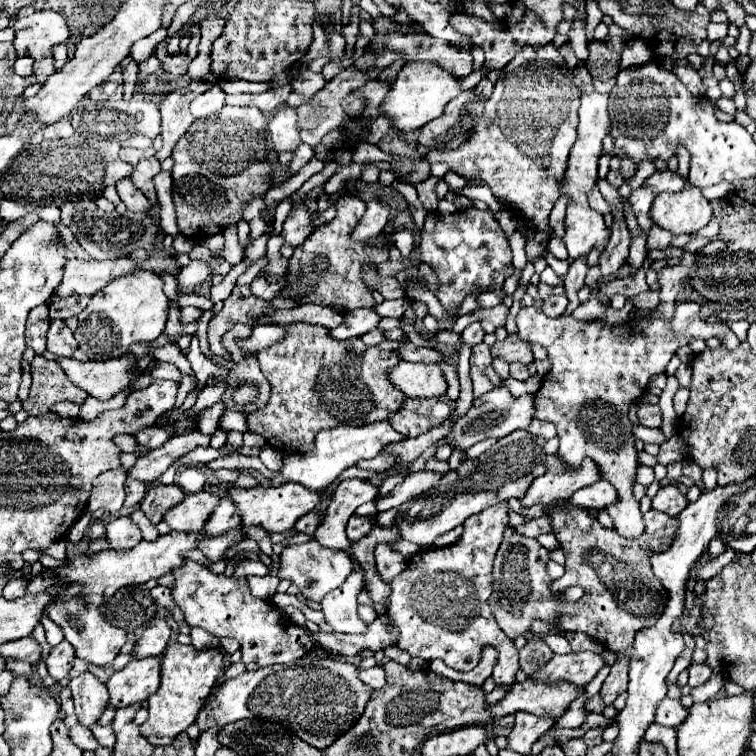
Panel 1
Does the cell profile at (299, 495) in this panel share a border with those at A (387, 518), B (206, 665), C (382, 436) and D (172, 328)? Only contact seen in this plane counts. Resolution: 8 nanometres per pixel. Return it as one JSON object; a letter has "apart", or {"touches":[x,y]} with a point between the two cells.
{"A":"apart","B":"apart","C":{"touches":[299,483]},"D":"apart"}

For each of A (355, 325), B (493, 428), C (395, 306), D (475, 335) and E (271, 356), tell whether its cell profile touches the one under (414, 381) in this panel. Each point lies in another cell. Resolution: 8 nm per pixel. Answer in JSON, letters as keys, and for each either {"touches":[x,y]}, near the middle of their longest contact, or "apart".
{"A":"apart","B":"apart","C":"apart","D":"apart","E":{"touches":[391,382]}}

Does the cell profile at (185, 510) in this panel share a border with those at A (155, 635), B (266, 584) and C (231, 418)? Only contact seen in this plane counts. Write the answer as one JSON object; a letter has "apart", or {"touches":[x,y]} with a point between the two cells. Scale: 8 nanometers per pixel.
{"A":"apart","B":"apart","C":"apart"}

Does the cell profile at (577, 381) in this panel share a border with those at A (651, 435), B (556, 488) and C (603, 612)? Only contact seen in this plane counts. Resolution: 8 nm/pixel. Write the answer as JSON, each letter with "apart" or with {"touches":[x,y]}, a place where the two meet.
{"A":{"touches":[633,432]},"B":{"touches":[580,465]},"C":{"touches":[628,536]}}

